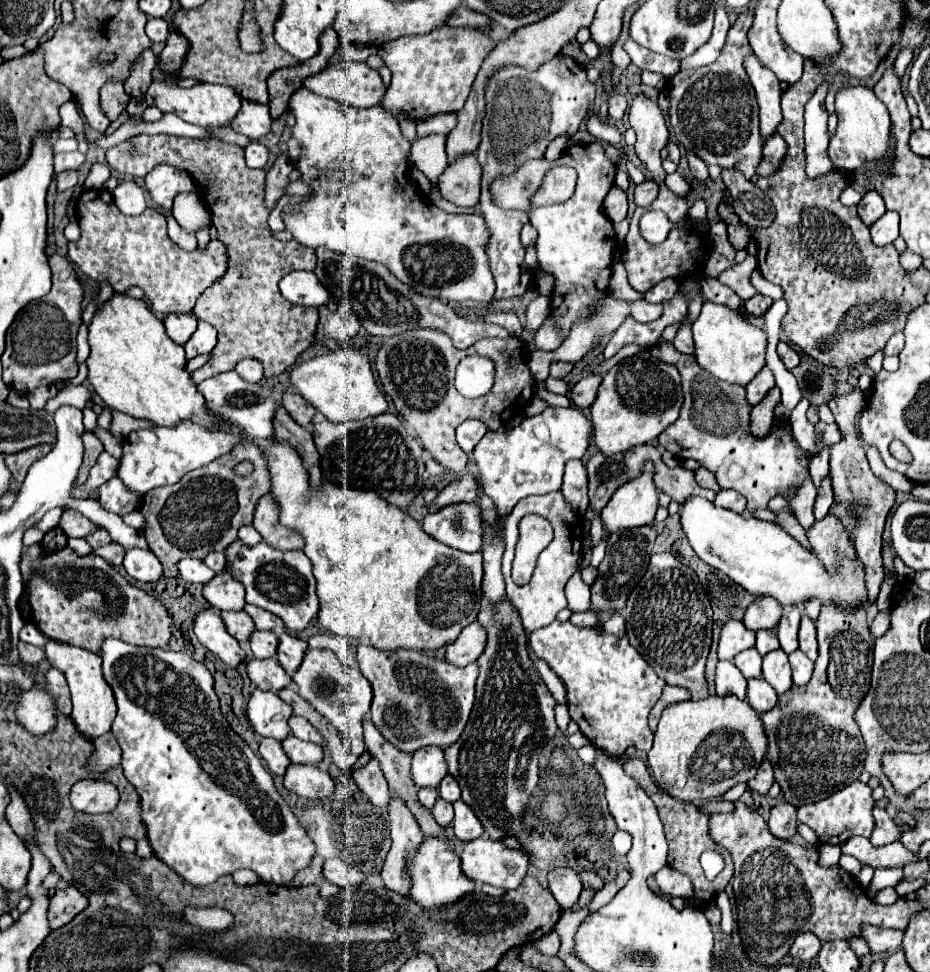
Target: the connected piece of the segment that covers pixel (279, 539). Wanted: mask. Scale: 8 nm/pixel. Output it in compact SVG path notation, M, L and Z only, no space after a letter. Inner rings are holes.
M264 494L254 512L252 526L262 534L262 538L280 550L298 550L304 548L304 540L300 540L298 532L292 532L292 528L284 528L278 520L280 508L276 508L276 500L272 500L272 494Z

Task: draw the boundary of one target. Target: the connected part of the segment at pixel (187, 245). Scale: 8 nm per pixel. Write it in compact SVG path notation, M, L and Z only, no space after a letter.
M168 214L166 220L168 220L168 236L172 238L172 242L176 242L176 244L178 244L180 248L184 248L184 250L194 250L194 248L196 248L196 238L194 238L190 232L186 232L186 230L176 222L176 218L174 218L172 214Z

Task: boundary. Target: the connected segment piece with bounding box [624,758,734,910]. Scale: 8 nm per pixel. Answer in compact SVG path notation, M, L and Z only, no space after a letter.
M638 758L626 760L626 762L624 762L624 772L628 772L628 776L632 776L632 778L644 788L644 792L652 798L652 802L656 804L656 810L658 810L658 814L660 814L660 820L662 820L662 824L666 826L668 866L674 868L674 870L678 870L678 872L682 872L682 874L686 874L686 876L692 880L694 896L692 896L690 904L692 904L694 908L704 910L704 908L714 900L714 896L726 888L726 884L730 882L730 878L732 878L732 874L734 874L732 858L730 858L728 854L724 854L724 852L722 852L722 856L724 856L726 866L724 866L724 870L722 870L712 882L710 882L710 880L704 876L704 872L702 872L702 866L700 866L700 860L698 860L700 854L702 854L704 850L720 850L720 846L718 846L716 842L712 842L712 838L710 838L710 834L708 834L708 816L702 814L702 812L698 812L698 808L696 808L694 804L684 804L682 800L676 800L676 798L668 796L660 786L656 786L654 778L648 774L648 768L646 768L646 764L644 764L642 760L638 760Z

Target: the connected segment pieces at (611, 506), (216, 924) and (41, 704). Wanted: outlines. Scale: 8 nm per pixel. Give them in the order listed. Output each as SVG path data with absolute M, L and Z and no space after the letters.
M648 462L638 478L620 486L614 492L600 514L602 524L608 532L652 524L658 508L658 492L654 488L652 474L654 466Z
M188 908L184 916L188 916L188 924L200 924L200 928L208 928L208 932L220 932L220 928L232 924L232 914L222 908Z
M42 686L22 692L16 702L18 722L32 734L48 734L56 726L56 706Z

